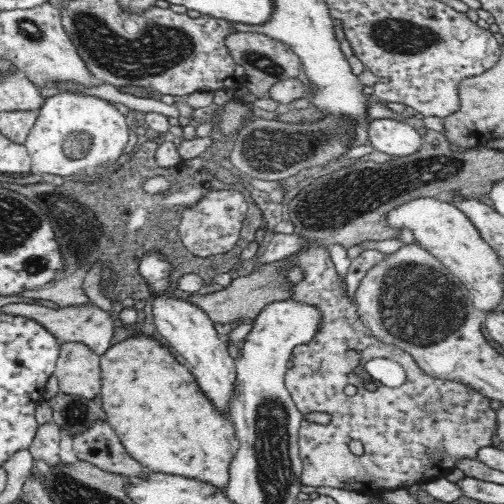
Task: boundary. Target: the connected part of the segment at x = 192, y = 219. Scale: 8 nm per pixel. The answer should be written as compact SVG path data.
M211 185L195 205L184 208L176 230L189 254L209 260L228 255L238 240L248 203L236 189L215 190Z

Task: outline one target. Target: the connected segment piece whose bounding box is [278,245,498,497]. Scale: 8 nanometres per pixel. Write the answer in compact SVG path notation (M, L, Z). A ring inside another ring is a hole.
M307 245L298 253L289 255L282 262L287 262L287 264L280 266L278 273L284 277L284 283L288 283L288 298L313 306L322 315L314 338L306 344L294 346L292 368L286 369L284 378L286 390L290 393L298 411L302 413L302 420L298 426L298 452L303 473L301 475L302 485L330 487L356 491L367 497L380 497L386 491L407 489L414 483L424 484L436 477L447 479L452 470L457 468L460 459L464 459L464 457L476 459L481 448L493 446L492 437L496 434L498 421L497 412L490 405L491 398L470 388L467 384L427 375L411 354L399 346L384 344L376 339L361 321L354 296L348 295L345 279L336 271L328 247ZM290 267L298 267L302 271L302 280L287 282L287 270ZM348 348L357 348L362 352L358 364L362 365L362 370L359 373L354 371L355 368L350 366L346 357ZM372 358L389 358L399 362L406 373L404 384L390 388L379 380L371 378L363 364ZM346 384L356 386L356 394L348 396L344 392ZM371 384L374 384L374 390L367 389ZM310 412L328 412L332 416L331 422L326 425L310 422L304 417ZM351 440L362 442L365 450L362 456L354 456L348 449Z

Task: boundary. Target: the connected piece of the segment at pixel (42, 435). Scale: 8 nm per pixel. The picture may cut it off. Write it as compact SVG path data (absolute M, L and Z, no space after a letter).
M46 423L39 425L34 440L30 445L29 451L32 454L33 460L41 460L48 467L56 468L63 461L59 456L60 448L60 427L56 423Z

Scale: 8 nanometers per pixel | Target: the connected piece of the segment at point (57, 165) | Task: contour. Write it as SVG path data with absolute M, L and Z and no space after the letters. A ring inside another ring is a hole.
M59 92L55 95L50 96L50 98L45 98L43 106L39 109L39 116L35 121L32 130L26 136L24 146L27 148L28 154L30 155L32 161L32 174L56 174L56 176L84 176L88 180L87 175L97 174L98 172L103 172L105 167L110 166L112 162L116 162L118 158L122 158L124 146L128 142L128 136L130 128L127 122L127 118L124 118L122 114L118 111L118 108L112 102L107 101L104 98L98 98L92 94L82 94L81 92Z

